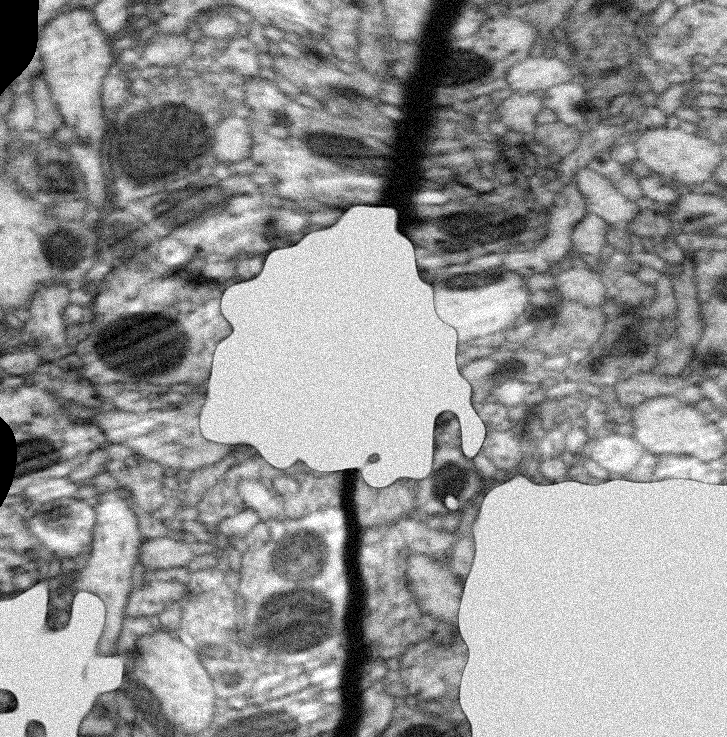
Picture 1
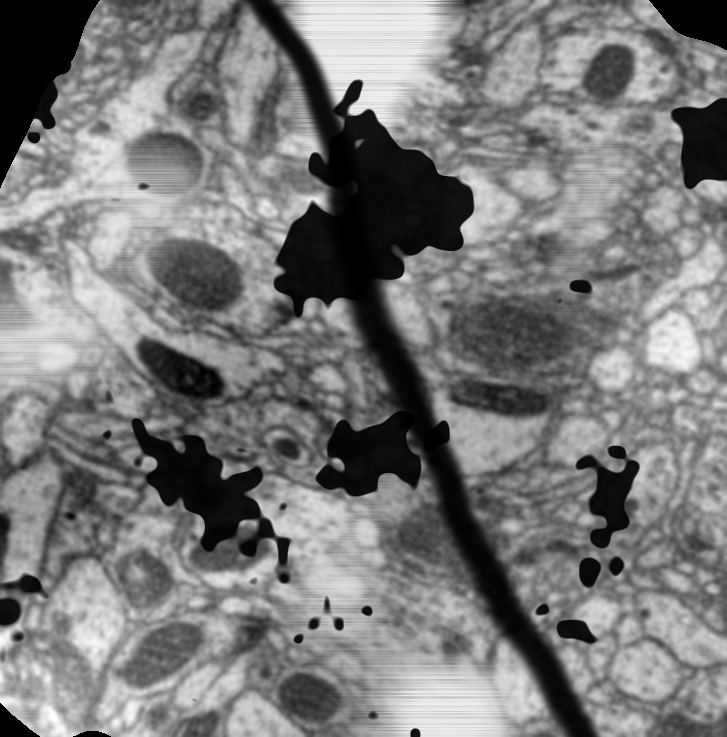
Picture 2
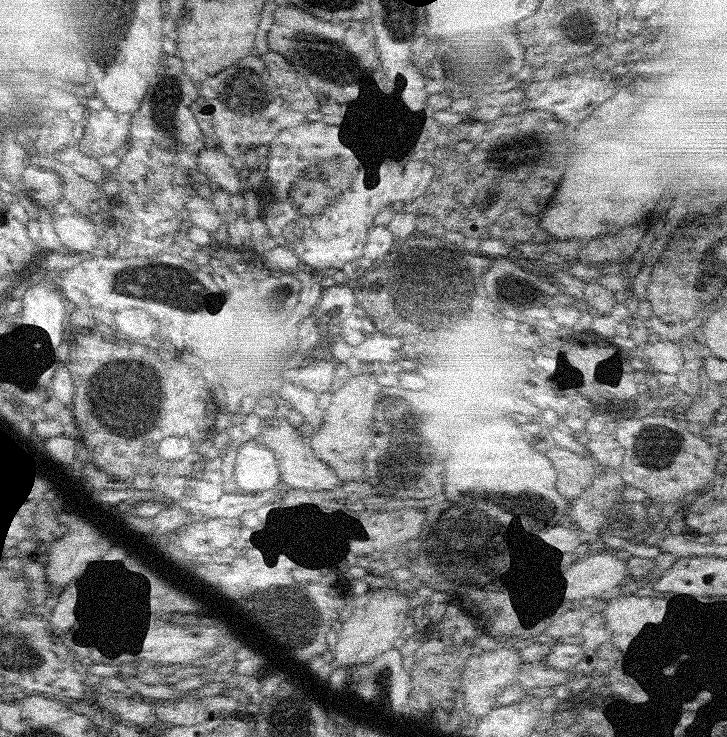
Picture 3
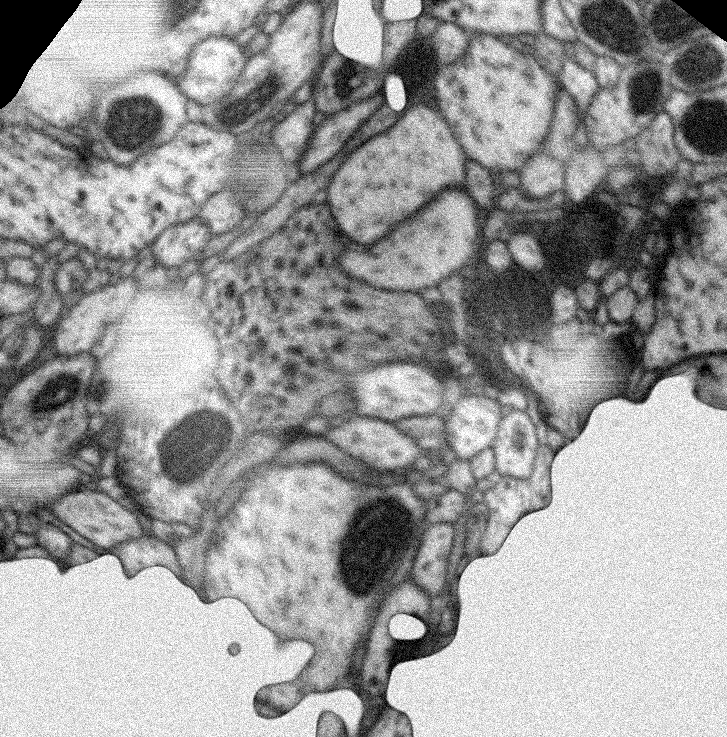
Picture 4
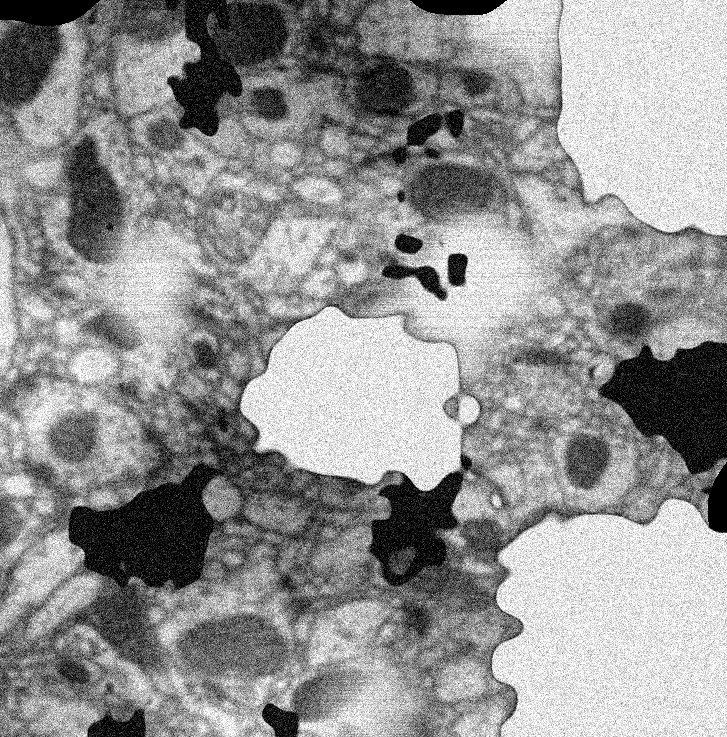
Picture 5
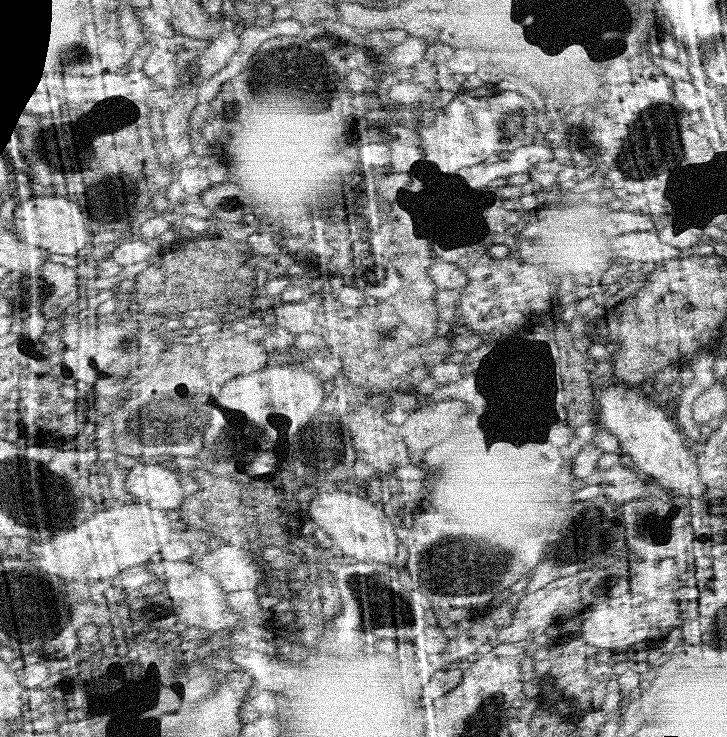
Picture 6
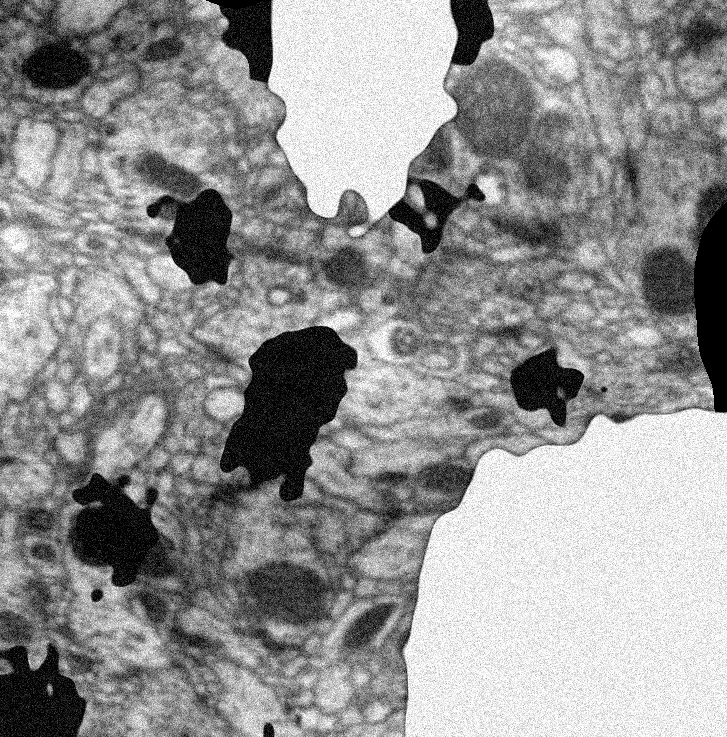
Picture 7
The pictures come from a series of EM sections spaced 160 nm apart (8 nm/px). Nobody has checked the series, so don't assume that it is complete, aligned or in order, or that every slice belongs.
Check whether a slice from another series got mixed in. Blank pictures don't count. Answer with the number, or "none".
4

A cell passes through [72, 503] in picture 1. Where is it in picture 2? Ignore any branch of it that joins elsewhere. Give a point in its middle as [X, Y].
[24, 418]

